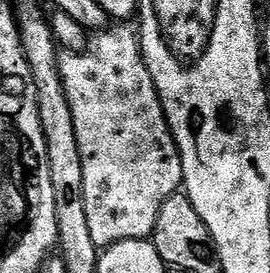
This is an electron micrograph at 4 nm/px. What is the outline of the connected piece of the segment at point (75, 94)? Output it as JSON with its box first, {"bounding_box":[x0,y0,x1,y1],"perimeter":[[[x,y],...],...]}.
{"bounding_box":[60,26,184,250],"perimeter":[[[112,26],[97,31],[84,51],[60,56],[60,77],[64,80],[66,98],[70,102],[70,114],[74,114],[74,134],[78,134],[78,154],[82,154],[86,218],[94,246],[103,250],[118,242],[149,239],[156,230],[162,206],[166,206],[175,192],[181,191],[184,171],[154,78],[150,78],[144,53],[140,50],[137,29]]]}

